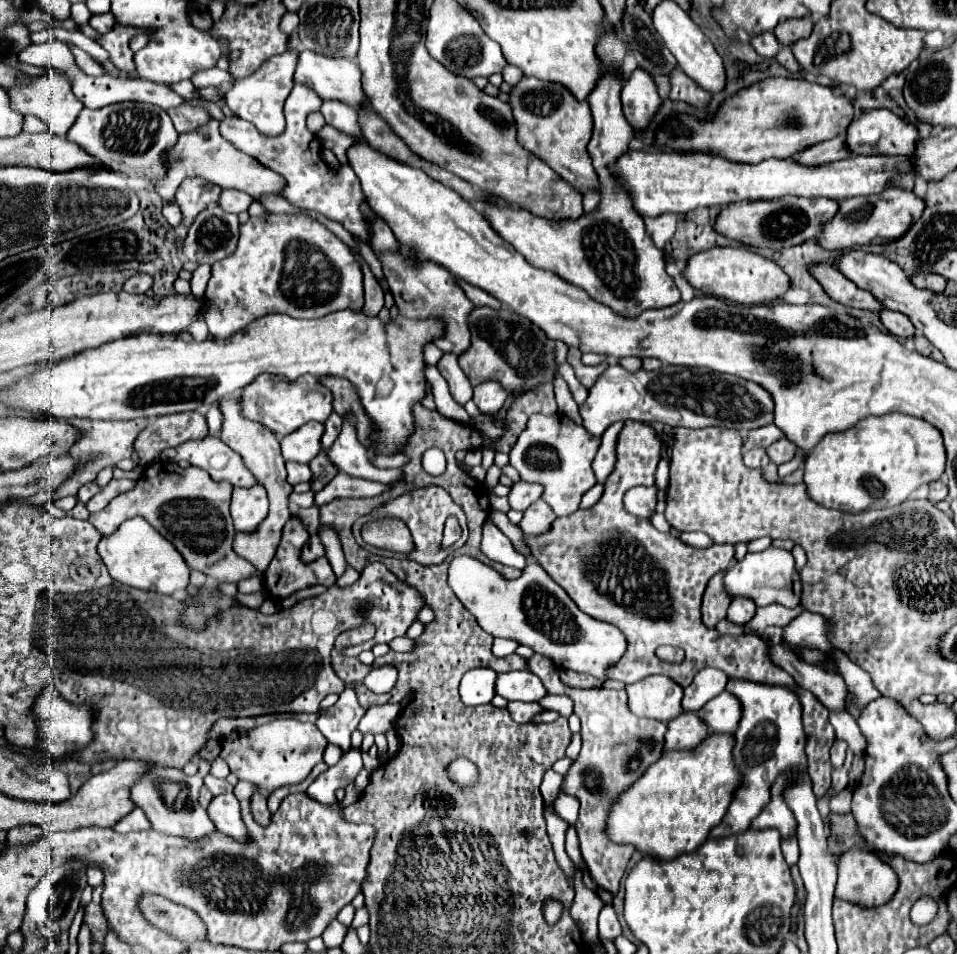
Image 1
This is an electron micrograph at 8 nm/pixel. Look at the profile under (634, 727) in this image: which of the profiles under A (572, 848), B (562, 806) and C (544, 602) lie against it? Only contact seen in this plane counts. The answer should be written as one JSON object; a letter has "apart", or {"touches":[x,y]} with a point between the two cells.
{"A":{"touches":[579,846]},"B":{"touches":[578,804]},"C":{"touches":[549,658]}}

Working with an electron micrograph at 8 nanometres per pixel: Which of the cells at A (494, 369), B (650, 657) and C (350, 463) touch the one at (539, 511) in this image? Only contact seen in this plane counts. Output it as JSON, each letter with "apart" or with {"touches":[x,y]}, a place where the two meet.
{"A":"apart","B":{"touches":[542,532]},"C":"apart"}

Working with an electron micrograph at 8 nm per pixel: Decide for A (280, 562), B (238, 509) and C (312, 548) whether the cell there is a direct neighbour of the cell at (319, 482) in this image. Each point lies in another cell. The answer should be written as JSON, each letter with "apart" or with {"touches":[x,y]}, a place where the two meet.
{"A":"apart","B":"apart","C":"apart"}

